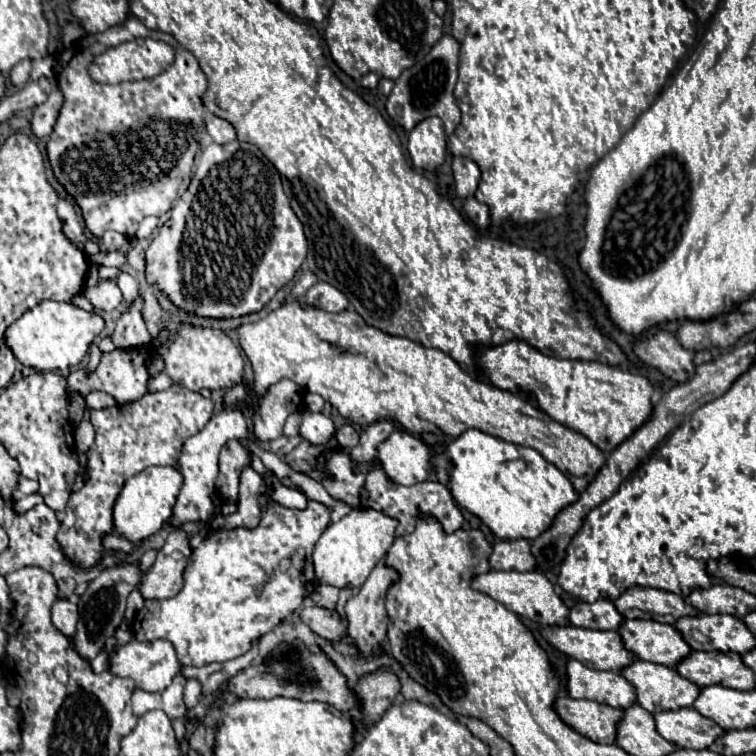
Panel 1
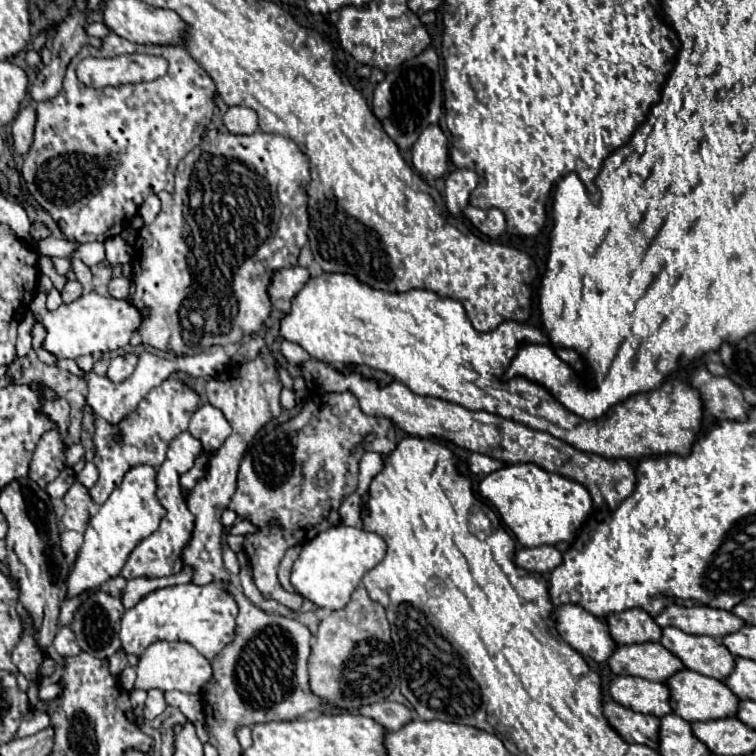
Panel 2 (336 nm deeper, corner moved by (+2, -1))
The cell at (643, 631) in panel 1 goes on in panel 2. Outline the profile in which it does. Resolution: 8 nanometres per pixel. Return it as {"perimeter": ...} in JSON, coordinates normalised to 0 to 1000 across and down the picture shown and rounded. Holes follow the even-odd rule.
{"perimeter":[[[880,829],[872,851],[896,866],[909,885],[935,896],[956,901],[972,885],[972,869],[946,843],[911,840],[896,829]]]}

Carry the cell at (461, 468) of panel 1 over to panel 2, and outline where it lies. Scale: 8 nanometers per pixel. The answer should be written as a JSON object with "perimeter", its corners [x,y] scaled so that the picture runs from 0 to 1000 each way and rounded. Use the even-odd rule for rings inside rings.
{"perimeter":[[[705,612],[671,615],[644,628],[634,642],[634,652],[657,671],[668,694],[681,705],[692,724],[758,716],[766,697],[784,676],[782,655],[769,639],[734,626],[724,626]]]}

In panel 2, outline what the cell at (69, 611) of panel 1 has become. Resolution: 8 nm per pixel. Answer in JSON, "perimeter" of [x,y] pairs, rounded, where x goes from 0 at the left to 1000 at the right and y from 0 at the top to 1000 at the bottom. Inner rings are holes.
{"perimeter":[[[81,829],[73,848],[70,848],[70,856],[75,861],[78,869],[99,869],[107,864],[102,848],[99,848],[99,837],[91,832],[91,829]]]}

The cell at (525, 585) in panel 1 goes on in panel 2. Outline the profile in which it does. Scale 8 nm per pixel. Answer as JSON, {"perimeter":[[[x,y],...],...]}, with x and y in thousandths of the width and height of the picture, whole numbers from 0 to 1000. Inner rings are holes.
{"perimeter":[[[742,800],[731,811],[739,840],[766,864],[800,877],[816,858],[803,824],[763,800]]]}

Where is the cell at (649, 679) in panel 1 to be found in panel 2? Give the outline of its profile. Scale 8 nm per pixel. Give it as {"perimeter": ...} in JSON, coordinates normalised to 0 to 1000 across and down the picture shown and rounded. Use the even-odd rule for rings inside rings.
{"perimeter":[[[903,885],[898,890],[893,890],[885,901],[882,901],[885,911],[888,911],[888,933],[890,940],[903,948],[911,956],[919,954],[940,954],[940,951],[959,951],[959,948],[970,948],[975,946],[978,938],[978,922],[951,898],[927,893],[922,888],[914,885]]]}

